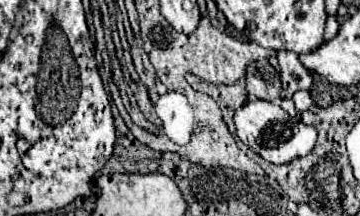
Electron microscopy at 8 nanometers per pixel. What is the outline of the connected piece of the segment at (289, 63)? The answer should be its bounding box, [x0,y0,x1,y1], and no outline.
[277,50,313,98]

